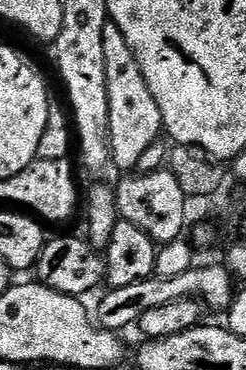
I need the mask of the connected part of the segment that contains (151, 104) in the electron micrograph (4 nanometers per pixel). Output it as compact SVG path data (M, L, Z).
M109 21L105 25L101 45L105 48L105 85L109 97L107 137L111 144L110 162L116 163L120 172L127 173L135 168L137 161L141 161L149 145L160 142L164 134L161 109L157 109L157 101L153 101L149 85L145 85L145 73L141 73L141 65L137 65L137 57L133 57L129 41L125 41L125 36L115 23Z

